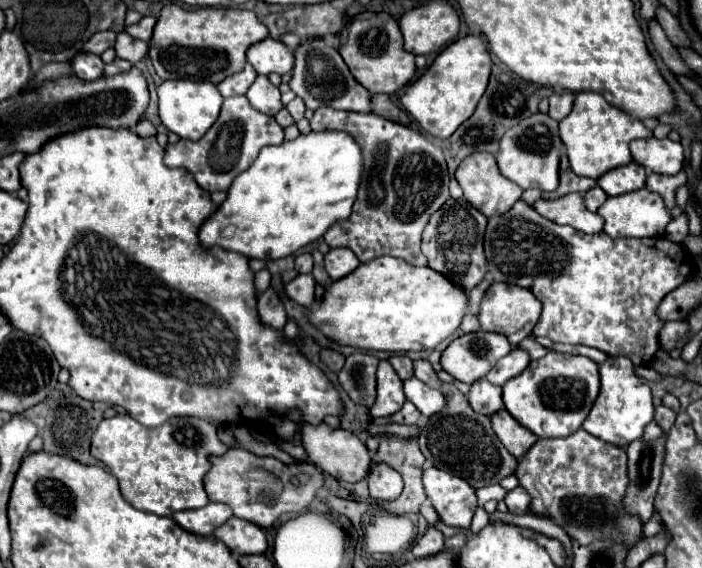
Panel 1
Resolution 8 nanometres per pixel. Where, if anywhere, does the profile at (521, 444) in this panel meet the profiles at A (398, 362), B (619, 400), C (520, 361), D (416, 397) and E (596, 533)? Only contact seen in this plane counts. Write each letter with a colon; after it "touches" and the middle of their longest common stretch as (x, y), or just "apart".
A: apart
B: apart
C: apart
D: apart
E: touches (528, 448)

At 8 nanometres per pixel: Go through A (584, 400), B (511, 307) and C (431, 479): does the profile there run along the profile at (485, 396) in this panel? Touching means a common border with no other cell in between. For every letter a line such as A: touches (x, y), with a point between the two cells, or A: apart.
A: touches (501, 397)
B: apart
C: apart

